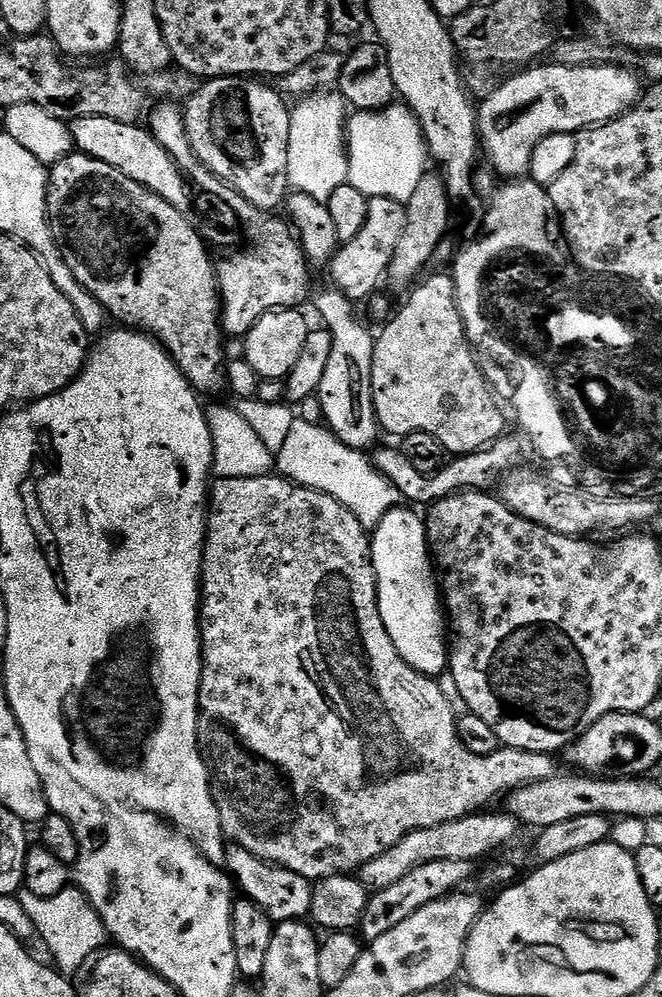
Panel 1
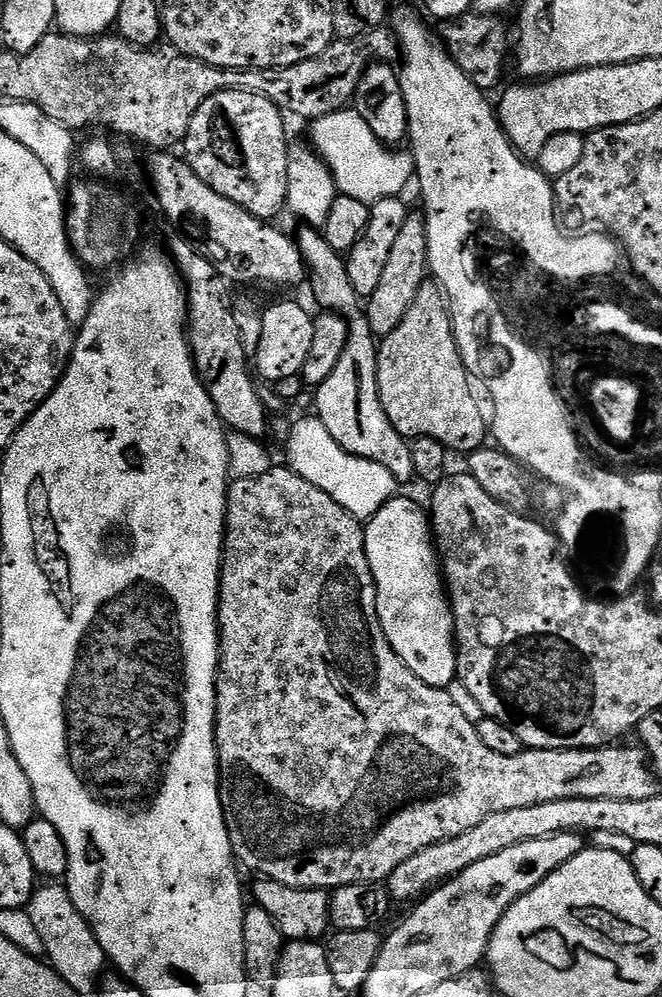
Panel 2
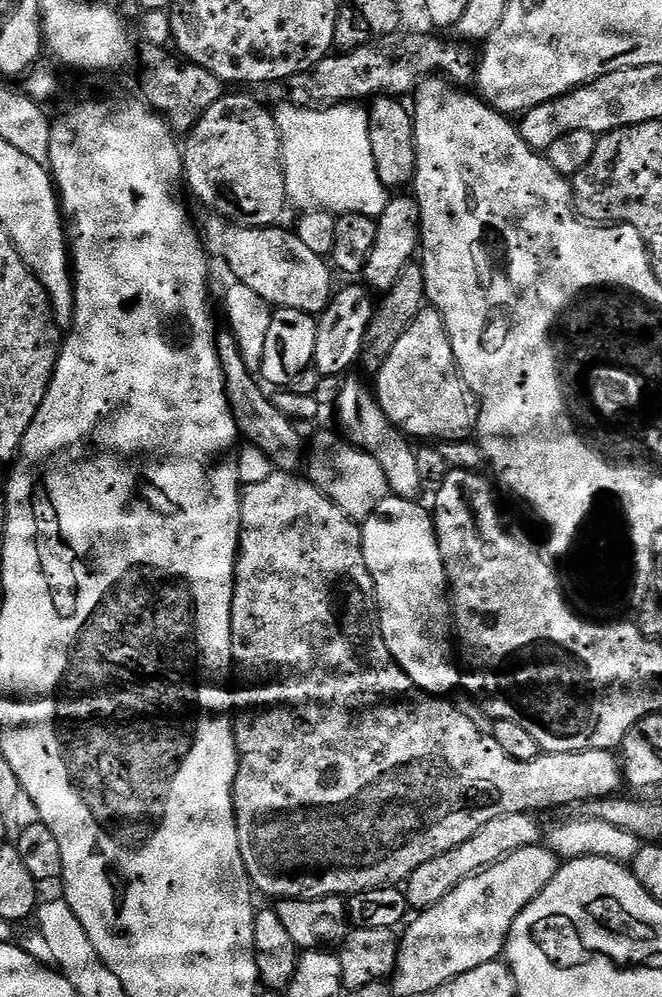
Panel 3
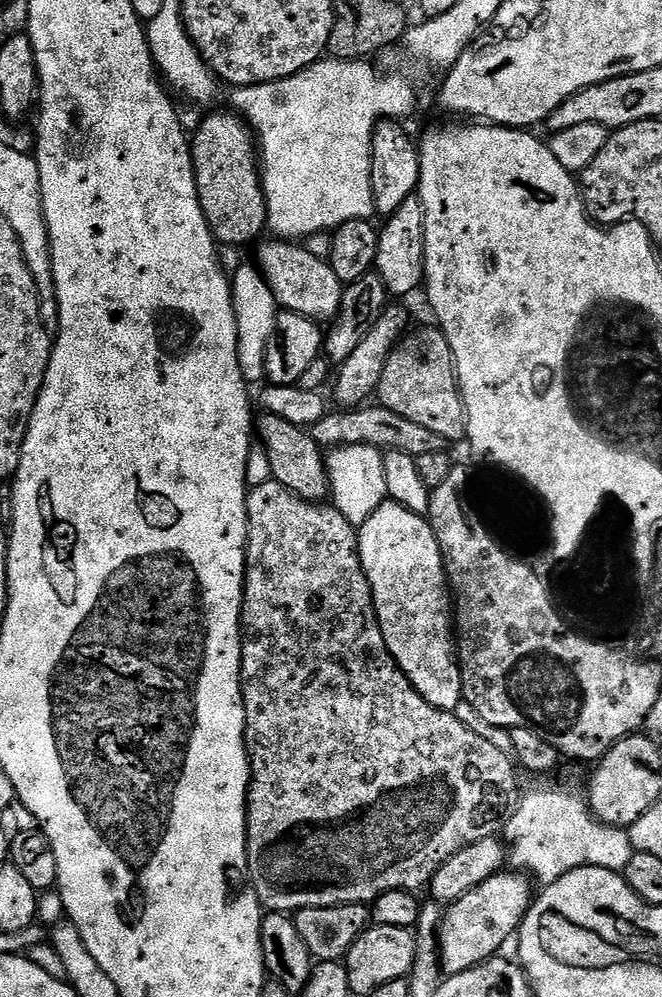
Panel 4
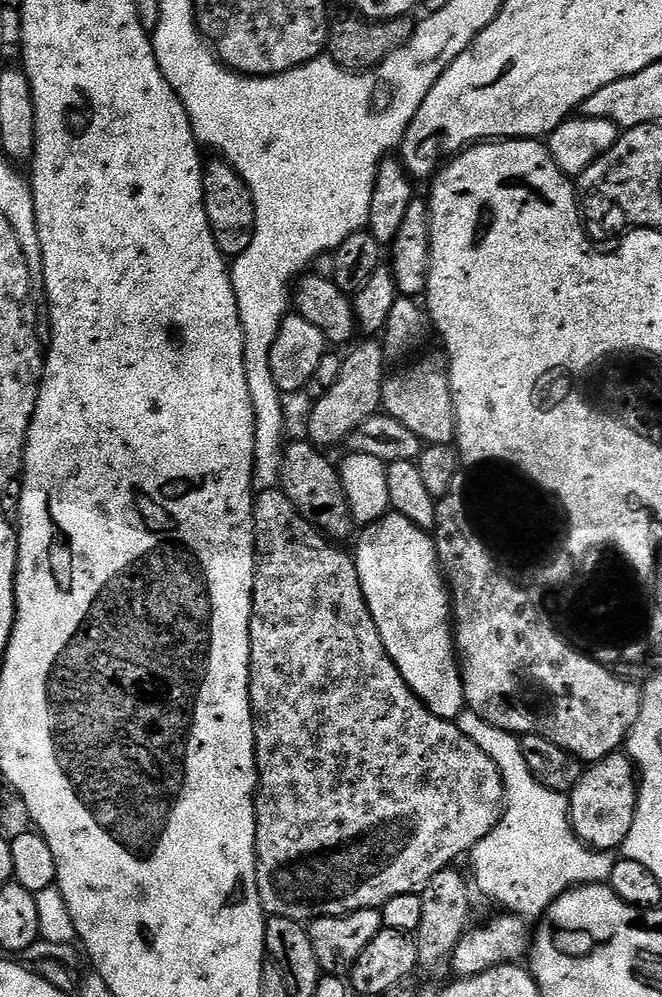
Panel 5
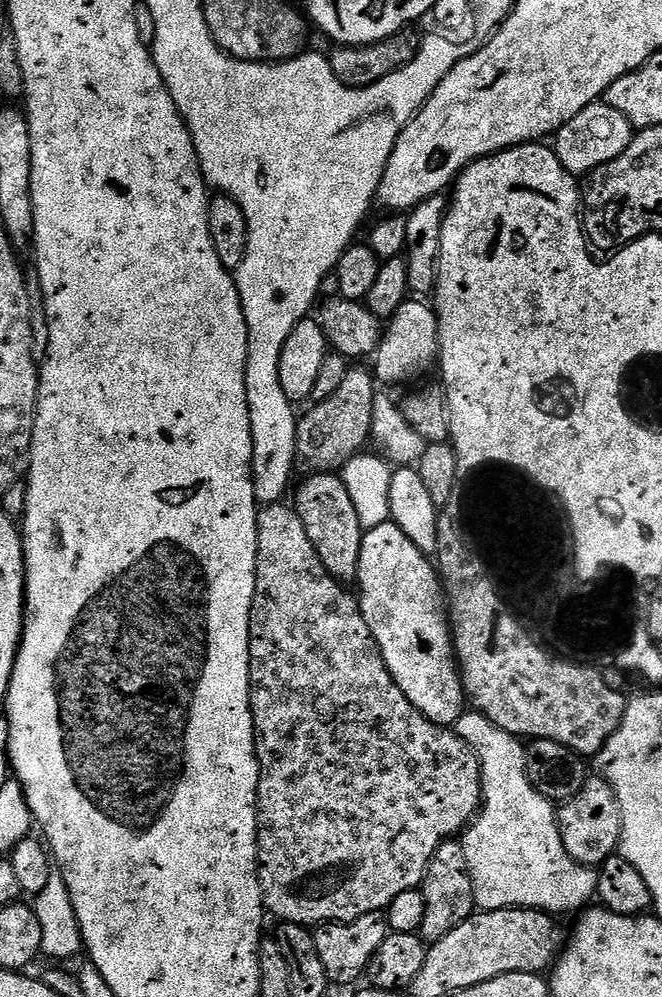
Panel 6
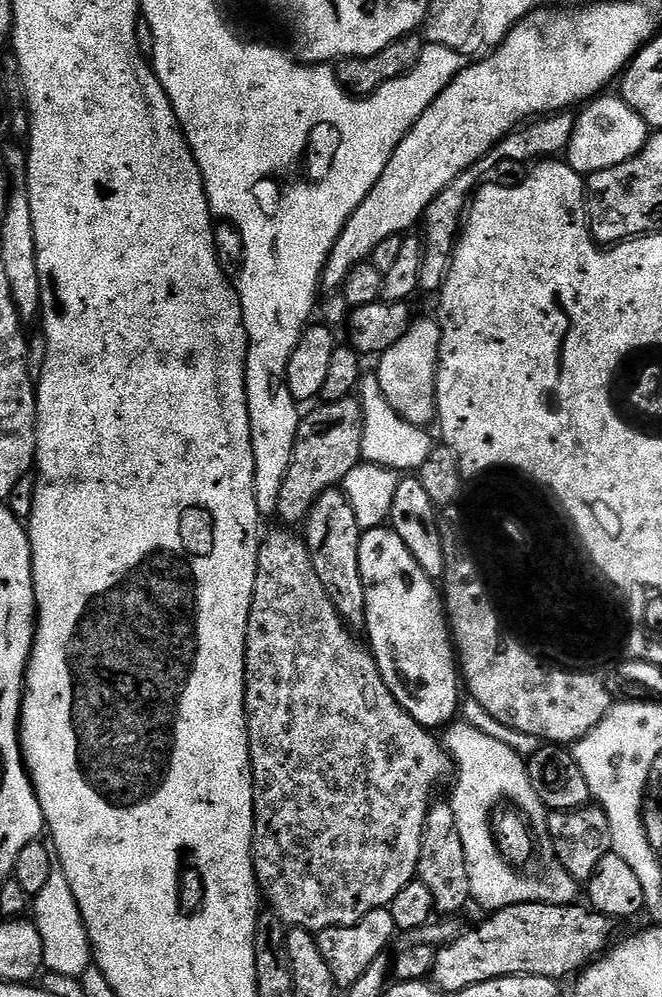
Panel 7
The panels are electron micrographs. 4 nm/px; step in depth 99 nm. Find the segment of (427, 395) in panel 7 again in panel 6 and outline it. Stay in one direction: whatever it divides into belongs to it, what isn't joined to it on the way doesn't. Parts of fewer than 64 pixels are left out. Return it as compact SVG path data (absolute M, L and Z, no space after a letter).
M409 298L392 315L391 320L387 321L380 337L380 345L376 347L374 361L374 376L381 385L384 384L404 384L407 380L415 378L419 372L424 372L428 367L435 365L440 351L440 327L436 321L436 309L431 303L425 302L420 298Z

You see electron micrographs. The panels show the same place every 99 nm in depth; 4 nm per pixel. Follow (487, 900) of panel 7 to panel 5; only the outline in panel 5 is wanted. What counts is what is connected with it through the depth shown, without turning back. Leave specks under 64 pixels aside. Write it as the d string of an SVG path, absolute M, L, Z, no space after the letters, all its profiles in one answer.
M467 710L461 712L454 723L478 750L490 754L504 779L504 815L470 853L475 891L501 904L505 913L539 918L563 892L581 884L607 882L617 857L612 852L590 849L578 839L568 820L568 796L542 786L534 774L530 774L522 758L520 736L490 726L486 718L478 718L478 714Z

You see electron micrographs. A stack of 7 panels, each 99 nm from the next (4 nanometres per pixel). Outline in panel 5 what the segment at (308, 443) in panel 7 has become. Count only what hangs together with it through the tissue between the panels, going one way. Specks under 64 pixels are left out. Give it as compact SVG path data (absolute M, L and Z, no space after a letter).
M364 338L361 341L360 345L357 343L351 349L353 352L349 356L343 357L338 382L334 382L334 386L330 386L330 390L326 390L326 394L313 403L307 439L321 449L328 450L331 444L343 445L349 434L366 422L366 418L381 411L382 386L386 379L384 345L376 338Z

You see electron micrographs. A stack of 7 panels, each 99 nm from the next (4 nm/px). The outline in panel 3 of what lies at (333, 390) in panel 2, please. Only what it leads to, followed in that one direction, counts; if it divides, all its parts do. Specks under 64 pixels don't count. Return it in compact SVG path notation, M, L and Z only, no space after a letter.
M347 380L343 381L345 384L341 386L340 397L336 400L336 412L340 415L341 426L344 427L343 435L357 448L370 453L374 462L382 466L382 474L386 474L391 495L403 500L419 501L420 491L425 491L426 485L418 474L416 448L408 445L411 444L409 437L388 421L382 406L376 401L375 391L369 385L367 388L360 380Z

